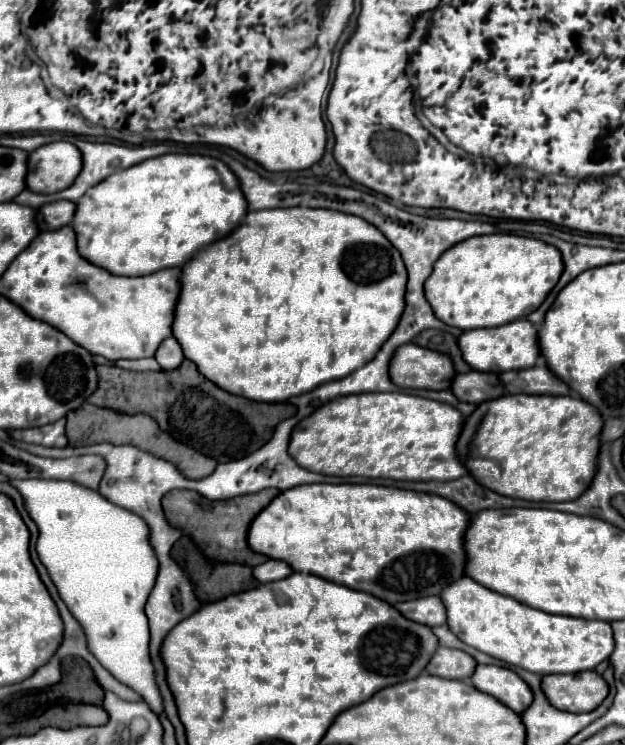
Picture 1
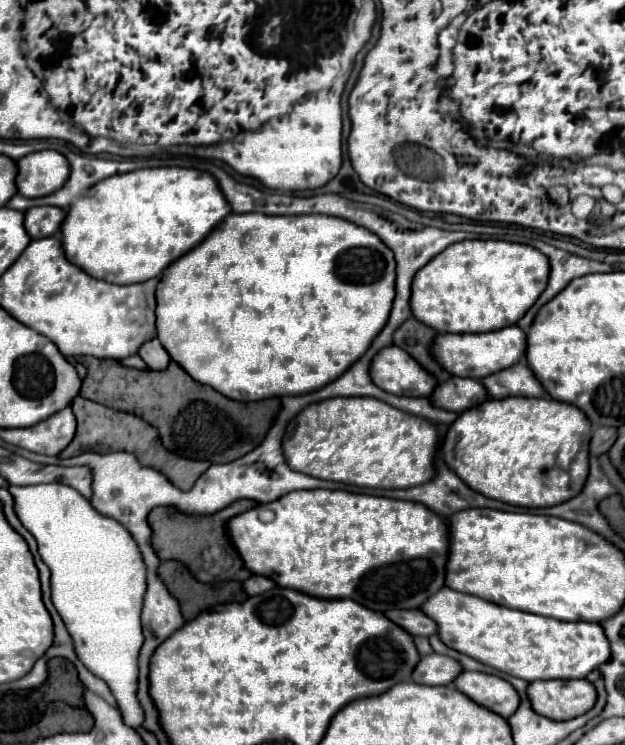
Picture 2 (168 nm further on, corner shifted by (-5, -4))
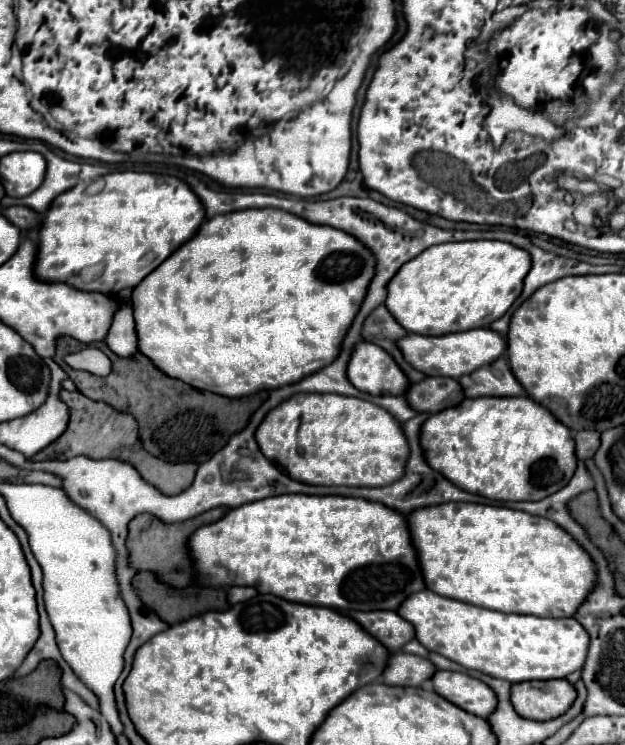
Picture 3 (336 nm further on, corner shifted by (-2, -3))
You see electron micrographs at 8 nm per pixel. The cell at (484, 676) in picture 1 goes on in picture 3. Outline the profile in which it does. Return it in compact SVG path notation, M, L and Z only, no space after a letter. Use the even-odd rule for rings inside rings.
M435 671L431 683L435 693L451 701L453 705L465 709L467 713L473 713L477 717L487 717L495 709L497 701L495 693L491 693L491 689L483 681L473 679L465 673Z

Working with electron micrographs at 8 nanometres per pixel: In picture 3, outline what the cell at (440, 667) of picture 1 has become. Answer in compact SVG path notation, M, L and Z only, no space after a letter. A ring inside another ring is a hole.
M393 653L391 663L387 661L387 669L383 671L383 683L401 685L401 687L421 687L435 673L435 667L429 659L409 655L409 653Z

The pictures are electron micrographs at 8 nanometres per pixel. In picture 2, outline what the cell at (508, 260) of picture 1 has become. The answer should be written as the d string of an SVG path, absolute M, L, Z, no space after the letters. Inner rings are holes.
M464 240L464 242L456 242L452 246L448 246L444 252L440 252L436 258L432 258L414 278L412 282L412 314L414 318L418 318L420 322L432 326L438 332L492 332L492 330L500 330L504 326L516 324L538 300L538 296L542 294L542 290L546 288L546 278L550 278L550 260L546 258L546 254L542 254L540 250L534 250L532 246L526 244L512 244L512 242L504 242L504 240Z

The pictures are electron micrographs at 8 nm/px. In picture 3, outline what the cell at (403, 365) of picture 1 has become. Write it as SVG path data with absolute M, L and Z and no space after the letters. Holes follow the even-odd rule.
M359 341L347 365L349 383L369 395L403 395L409 381L381 347Z

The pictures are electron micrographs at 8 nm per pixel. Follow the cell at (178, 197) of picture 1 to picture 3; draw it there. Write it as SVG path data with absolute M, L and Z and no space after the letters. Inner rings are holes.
M137 171L109 173L103 191L95 195L73 187L55 197L37 231L35 277L113 295L139 285L175 249L187 243L203 221L205 209L185 181Z

